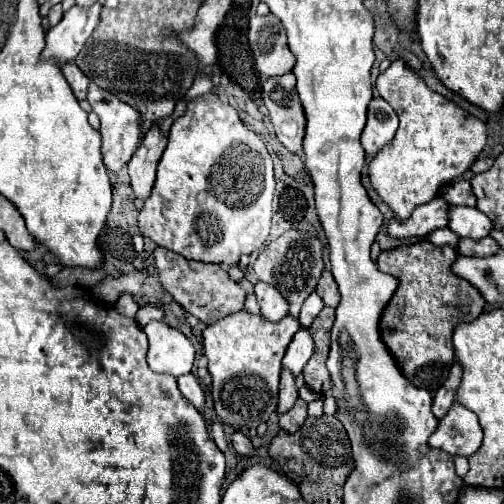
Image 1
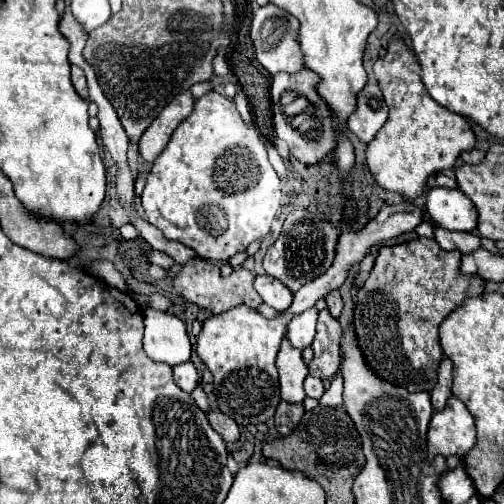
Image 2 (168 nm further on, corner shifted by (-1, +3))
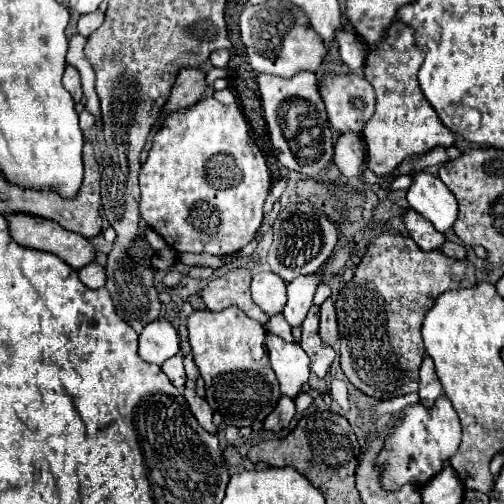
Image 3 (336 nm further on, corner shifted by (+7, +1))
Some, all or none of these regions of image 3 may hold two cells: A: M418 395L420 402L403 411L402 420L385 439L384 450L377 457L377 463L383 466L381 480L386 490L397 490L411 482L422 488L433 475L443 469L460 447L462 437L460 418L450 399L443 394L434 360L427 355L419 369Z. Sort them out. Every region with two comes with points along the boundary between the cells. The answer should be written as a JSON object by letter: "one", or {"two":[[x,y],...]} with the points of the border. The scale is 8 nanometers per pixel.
{"A":{"two":[[442,394],[430,407],[419,403]]}}

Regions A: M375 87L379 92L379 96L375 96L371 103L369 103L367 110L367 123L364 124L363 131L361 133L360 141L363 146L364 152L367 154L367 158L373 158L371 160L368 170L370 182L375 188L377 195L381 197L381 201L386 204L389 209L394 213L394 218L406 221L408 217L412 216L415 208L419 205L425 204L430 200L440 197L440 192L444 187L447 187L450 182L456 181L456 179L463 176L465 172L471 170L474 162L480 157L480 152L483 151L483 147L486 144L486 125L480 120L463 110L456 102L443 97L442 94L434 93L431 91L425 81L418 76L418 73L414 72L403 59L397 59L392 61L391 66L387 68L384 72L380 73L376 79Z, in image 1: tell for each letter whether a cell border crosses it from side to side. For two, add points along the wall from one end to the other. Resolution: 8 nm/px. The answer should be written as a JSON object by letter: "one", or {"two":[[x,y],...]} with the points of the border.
{"A":{"two":[[379,95],[394,110],[398,118],[398,125],[391,141],[373,158]]}}

